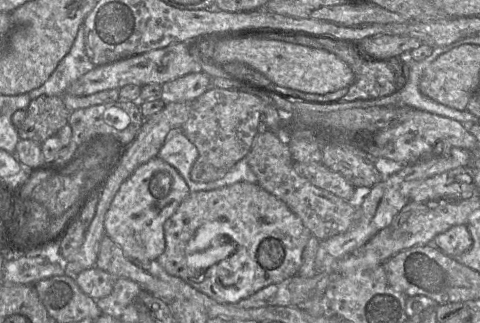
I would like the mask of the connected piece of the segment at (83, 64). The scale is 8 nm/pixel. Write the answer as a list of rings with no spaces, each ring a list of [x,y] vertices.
[[[83,22],[68,54],[60,61],[49,79],[28,95],[31,100],[40,96],[63,96],[74,82],[95,67],[86,54]]]

